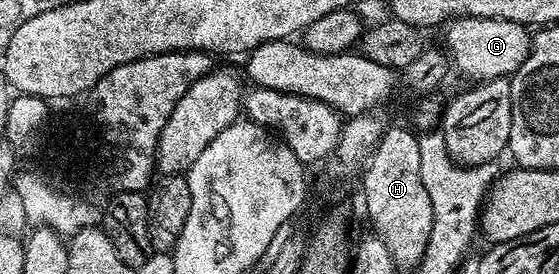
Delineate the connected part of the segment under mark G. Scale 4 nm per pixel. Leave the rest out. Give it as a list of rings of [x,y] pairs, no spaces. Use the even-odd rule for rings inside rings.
[[[463,16],[452,19],[447,27],[449,28],[445,46],[454,67],[475,77],[475,80],[514,75],[531,53],[532,33],[526,25],[515,20]]]

